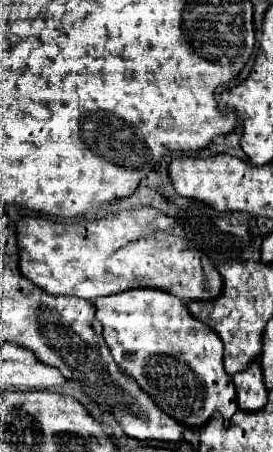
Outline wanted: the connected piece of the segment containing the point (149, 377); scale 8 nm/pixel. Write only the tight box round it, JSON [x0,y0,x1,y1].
[93,289,237,427]

